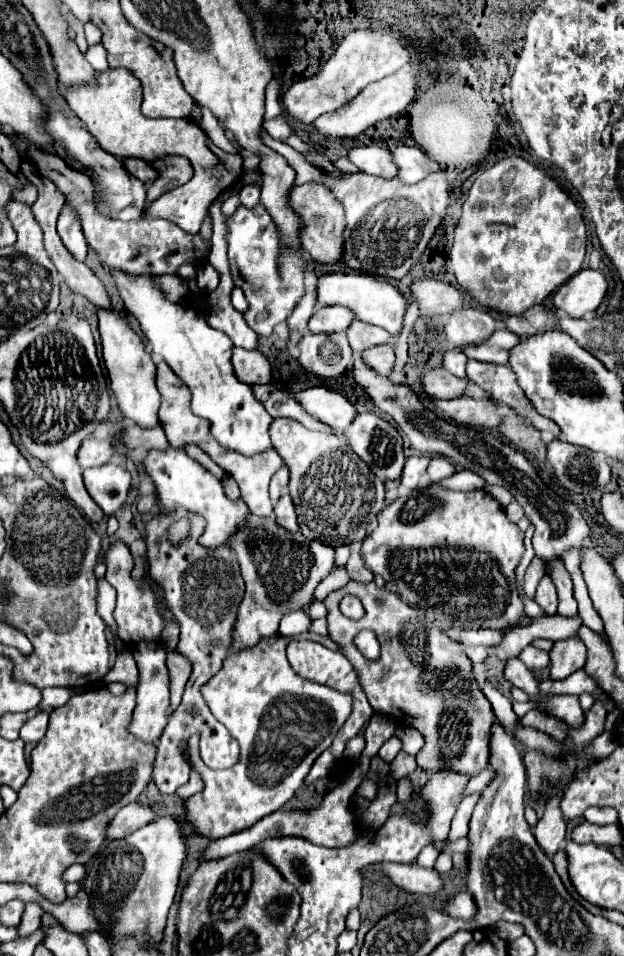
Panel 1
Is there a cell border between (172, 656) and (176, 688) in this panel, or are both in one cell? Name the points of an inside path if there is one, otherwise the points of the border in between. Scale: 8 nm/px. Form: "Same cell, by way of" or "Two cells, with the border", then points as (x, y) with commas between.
Same cell, by way of (182, 672)

